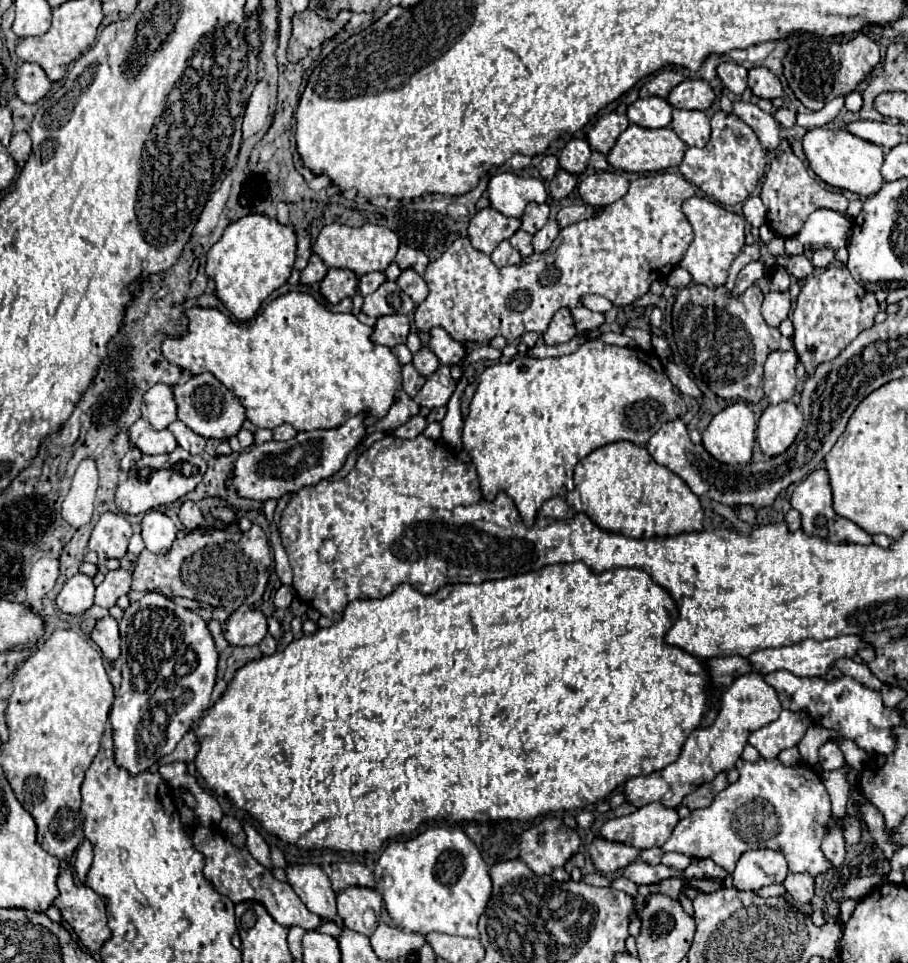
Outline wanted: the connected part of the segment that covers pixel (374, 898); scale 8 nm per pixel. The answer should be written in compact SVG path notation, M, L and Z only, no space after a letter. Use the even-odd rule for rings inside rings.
M349 886L347 890L337 894L337 914L343 920L343 924L355 932L361 932L365 936L371 936L373 930L365 928L363 924L363 912L367 908L373 908L379 916L383 898L375 888L365 886Z

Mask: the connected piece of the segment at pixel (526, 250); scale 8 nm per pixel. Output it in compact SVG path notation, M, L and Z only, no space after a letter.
M517 230L511 238L509 238L511 246L519 250L521 256L531 256L533 254L533 246L531 246L531 234L527 234L525 230Z

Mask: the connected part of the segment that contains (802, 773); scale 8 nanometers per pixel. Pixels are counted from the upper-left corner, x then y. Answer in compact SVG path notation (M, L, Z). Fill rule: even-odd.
M739 758L737 772L739 780L721 790L709 808L693 810L683 818L661 850L681 852L691 858L711 858L727 874L733 872L743 852L757 848L783 852L789 872L817 876L833 868L821 850L831 820L831 802L819 774L811 772L807 764L783 766L779 760L763 758L753 764ZM811 774L813 782L809 778Z

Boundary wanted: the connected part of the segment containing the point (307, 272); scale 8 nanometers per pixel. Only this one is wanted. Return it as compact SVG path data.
M311 254L309 258L309 264L305 270L301 270L301 284L315 284L315 282L321 282L327 274L327 266L325 262L317 256L317 254Z

